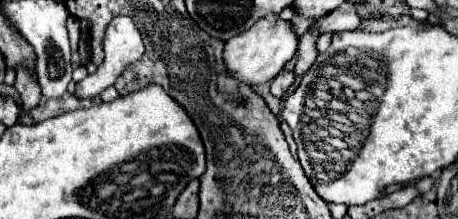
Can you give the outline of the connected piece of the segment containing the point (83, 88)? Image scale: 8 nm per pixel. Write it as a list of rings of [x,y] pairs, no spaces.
[[[114,17],[104,37],[104,63],[96,73],[76,83],[74,95],[78,99],[94,99],[106,87],[114,85],[118,75],[144,53],[144,43],[130,17]]]

